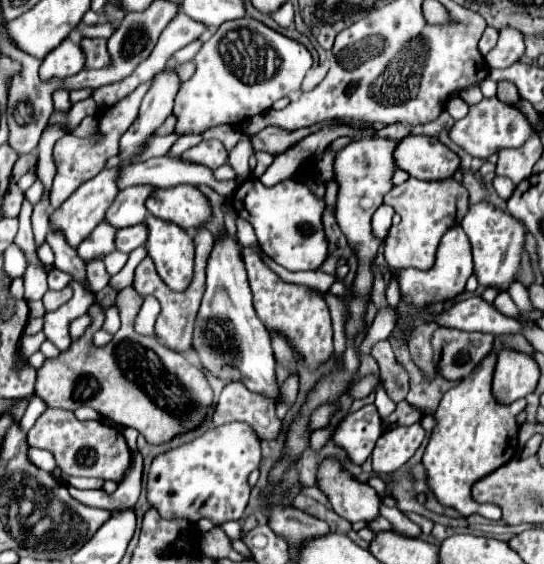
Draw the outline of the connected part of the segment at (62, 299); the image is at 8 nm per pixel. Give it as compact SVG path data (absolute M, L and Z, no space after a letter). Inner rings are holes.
M63 288L63 290L59 290L59 292L47 290L47 294L43 296L42 302L45 304L45 310L47 310L47 312L53 312L53 310L57 310L59 306L63 306L71 296L73 296L71 288Z

